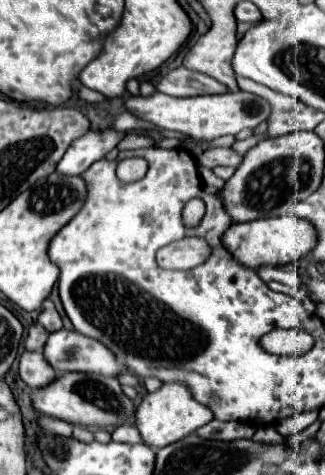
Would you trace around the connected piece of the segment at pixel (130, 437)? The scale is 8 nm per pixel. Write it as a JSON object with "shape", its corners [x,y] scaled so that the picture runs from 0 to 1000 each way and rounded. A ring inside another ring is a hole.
{"shape":[[[363,897],[345,909],[351,931],[388,931],[388,935],[425,935],[431,931],[431,909],[418,909],[412,897]]]}

